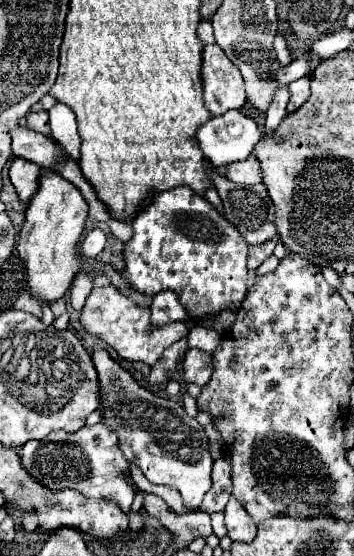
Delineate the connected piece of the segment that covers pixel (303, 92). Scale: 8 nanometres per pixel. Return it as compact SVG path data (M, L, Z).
M304 76L304 78L296 80L296 82L292 82L288 88L290 88L288 112L294 112L294 110L298 110L298 108L308 100L308 96L310 96L310 78Z

